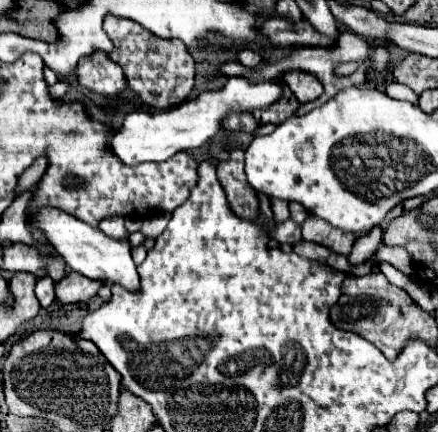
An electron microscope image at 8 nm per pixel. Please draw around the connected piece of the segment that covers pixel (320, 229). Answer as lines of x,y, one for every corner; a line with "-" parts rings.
309,215
301,227
303,227
303,239
305,241
315,241
315,243
321,243
323,247
327,245
333,253
341,253
341,255
351,255
353,243
361,235
367,233
367,231
361,231
357,235
347,233
347,237
345,237
343,231
337,231
337,227
331,227
331,223
325,223
323,219
317,219
315,215

